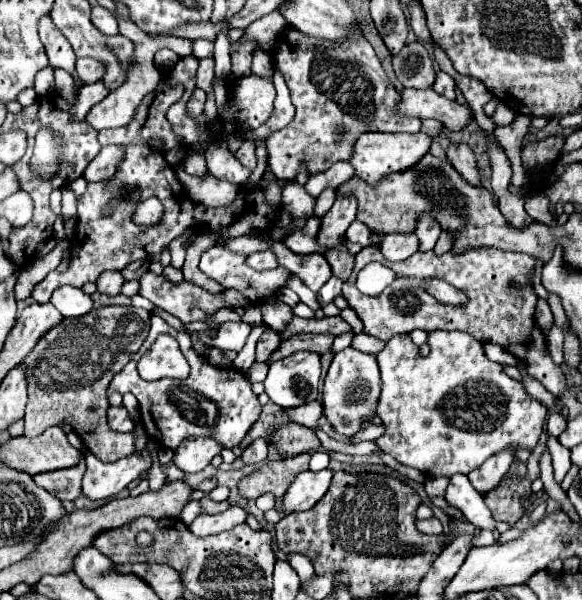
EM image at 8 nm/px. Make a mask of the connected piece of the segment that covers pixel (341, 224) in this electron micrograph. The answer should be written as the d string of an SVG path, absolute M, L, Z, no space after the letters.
M337 195L333 207L327 211L327 215L321 219L321 231L319 231L319 243L321 245L337 245L341 237L345 235L347 227L355 219L357 213L357 199L355 195Z

